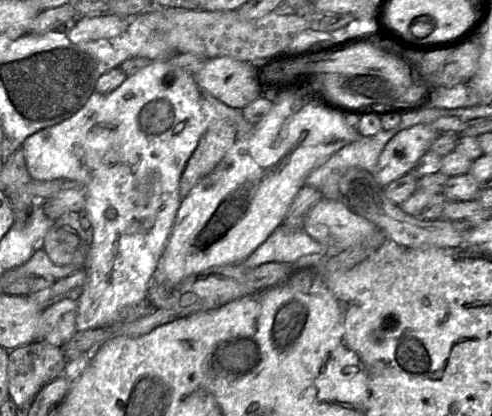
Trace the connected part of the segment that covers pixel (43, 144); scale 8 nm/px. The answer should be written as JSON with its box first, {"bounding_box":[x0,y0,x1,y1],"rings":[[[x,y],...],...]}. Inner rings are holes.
{"bounding_box":[21,60,254,331],"rings":[[[157,60],[128,76],[126,80],[112,92],[108,94],[94,92],[83,108],[70,119],[60,124],[44,128],[32,134],[23,142],[21,150],[24,153],[28,173],[33,179],[39,181],[68,180],[77,182],[83,186],[86,193],[86,202],[83,212],[85,212],[92,225],[92,242],[84,268],[81,269],[84,270],[86,279],[83,285],[83,291],[77,299],[76,331],[109,326],[125,319],[125,315],[128,315],[132,309],[139,305],[146,305],[149,284],[153,279],[154,272],[164,252],[178,209],[182,202],[179,195],[179,184],[183,170],[195,151],[200,138],[213,122],[219,120],[229,120],[233,123],[237,132],[237,139],[239,137],[247,137],[254,129],[254,125],[247,122],[243,117],[242,110],[225,105],[201,88],[194,74],[174,66],[169,63],[169,61]]]}

